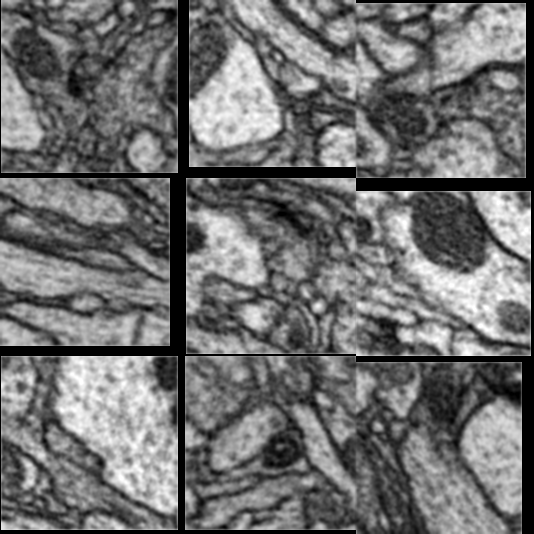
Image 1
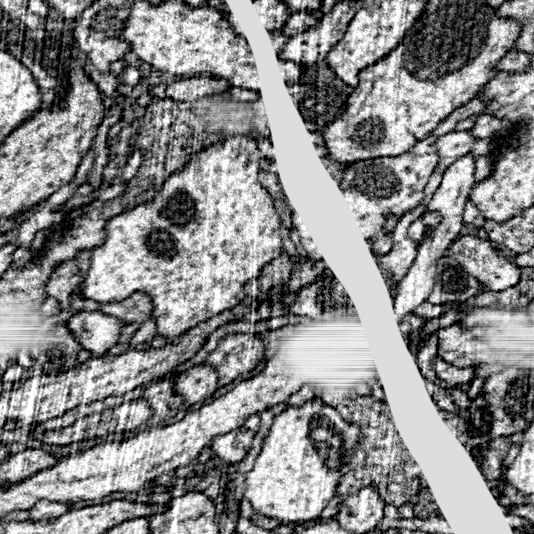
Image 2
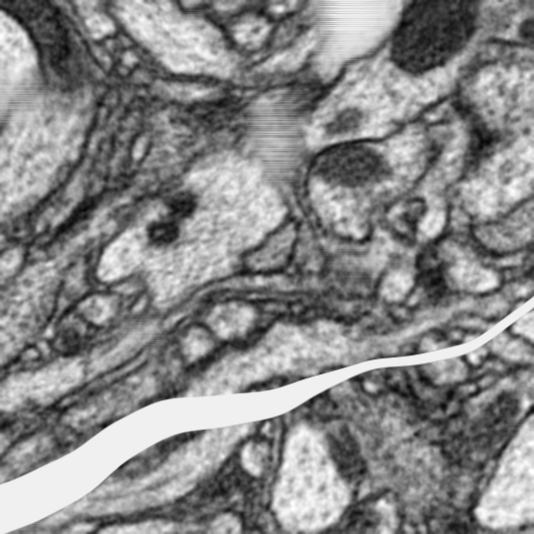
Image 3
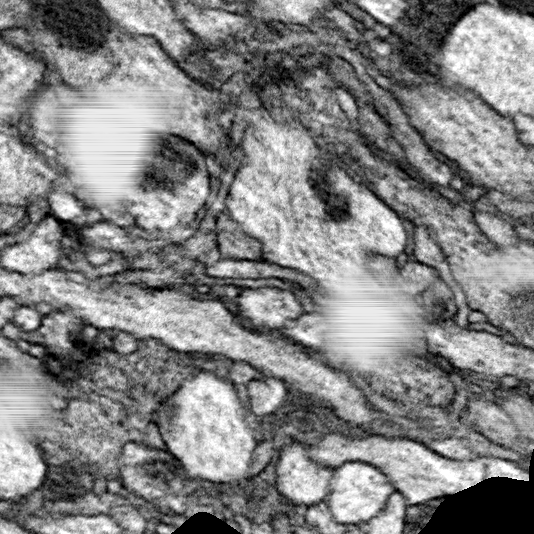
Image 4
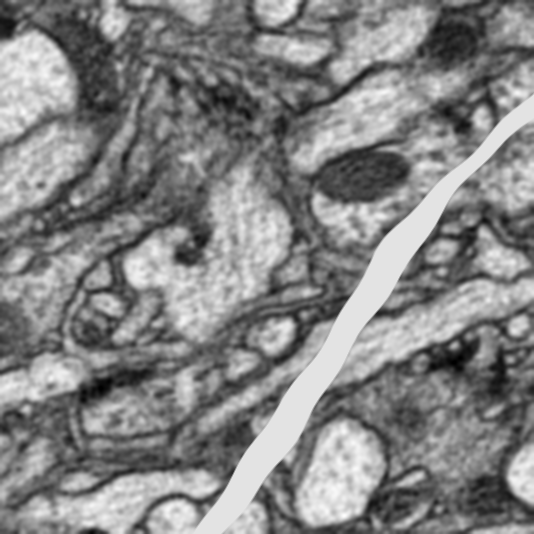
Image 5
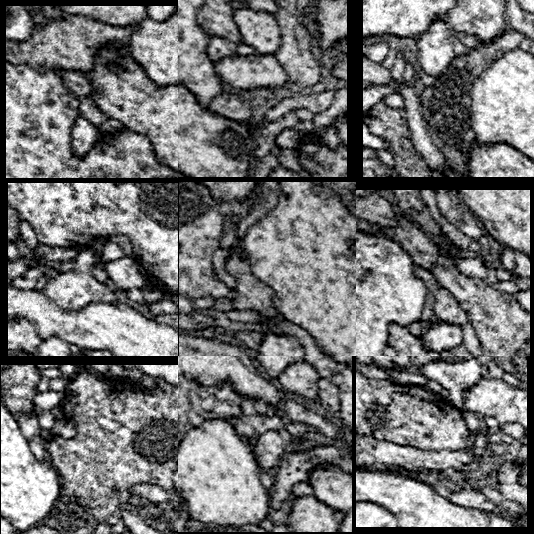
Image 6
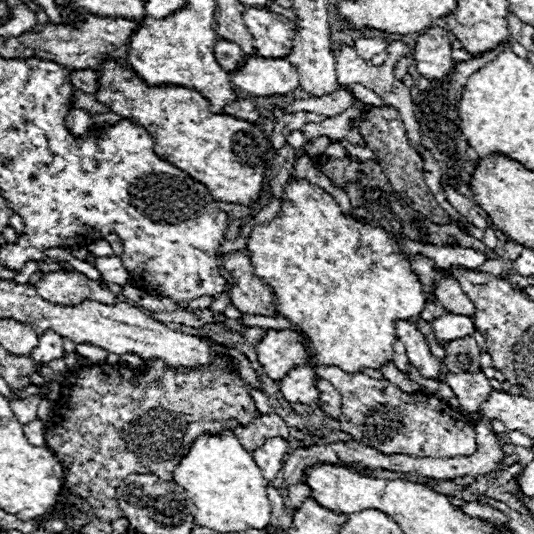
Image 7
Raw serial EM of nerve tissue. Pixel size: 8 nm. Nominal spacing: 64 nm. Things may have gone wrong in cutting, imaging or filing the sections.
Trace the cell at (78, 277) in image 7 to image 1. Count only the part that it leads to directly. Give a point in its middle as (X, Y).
(243, 438)

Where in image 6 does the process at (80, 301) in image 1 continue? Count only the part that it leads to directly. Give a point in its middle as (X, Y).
(469, 499)

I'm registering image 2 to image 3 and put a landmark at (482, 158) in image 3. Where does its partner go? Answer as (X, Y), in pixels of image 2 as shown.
(492, 164)

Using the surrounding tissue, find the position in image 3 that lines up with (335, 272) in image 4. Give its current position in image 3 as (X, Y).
(172, 289)

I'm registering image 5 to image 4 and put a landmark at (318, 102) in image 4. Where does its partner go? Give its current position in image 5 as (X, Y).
(190, 132)

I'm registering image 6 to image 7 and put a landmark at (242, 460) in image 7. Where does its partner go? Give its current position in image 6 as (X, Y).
(238, 457)

